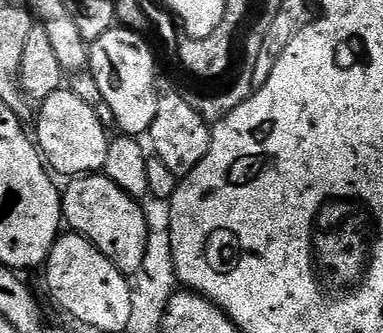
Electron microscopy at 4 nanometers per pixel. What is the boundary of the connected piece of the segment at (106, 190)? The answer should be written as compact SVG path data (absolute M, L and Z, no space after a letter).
M103 174L77 176L62 192L62 220L71 231L85 236L117 270L135 274L143 266L147 248L147 222L139 199L128 196Z

